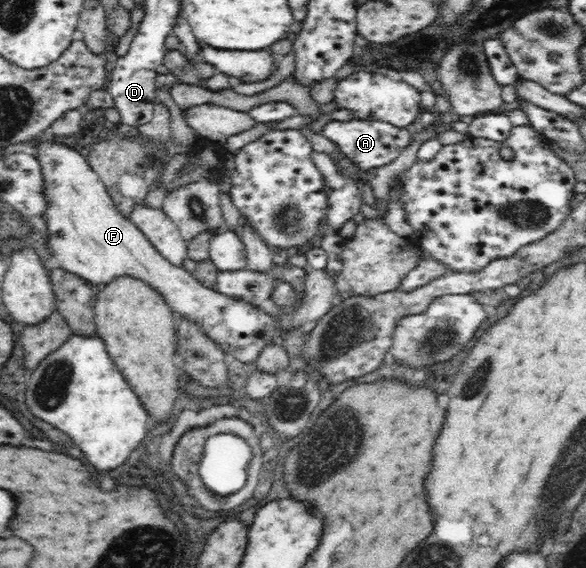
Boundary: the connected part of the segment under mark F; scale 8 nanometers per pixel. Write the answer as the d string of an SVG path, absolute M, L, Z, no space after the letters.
M41 141L36 158L42 171L43 199L47 199L44 212L49 233L45 241L59 261L59 267L100 287L124 274L141 278L163 294L169 308L177 312L179 318L189 318L199 324L209 338L221 345L221 350L233 354L235 359L243 363L257 361L261 350L272 343L275 331L289 331L306 321L319 320L333 307L337 285L335 275L327 269L307 270L301 304L288 314L261 312L258 306L208 289L184 267L166 260L133 224L132 218L121 213L100 174L79 151L63 143Z

